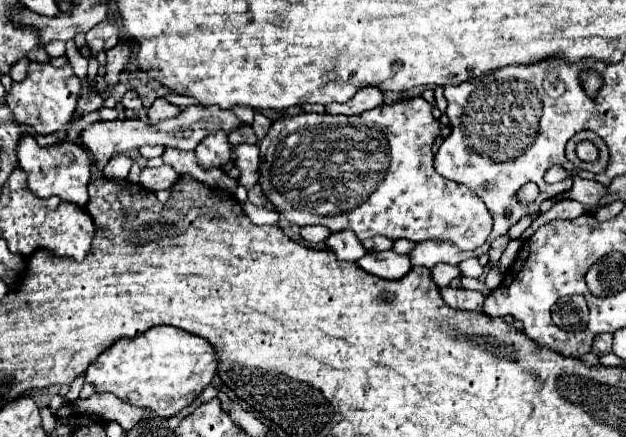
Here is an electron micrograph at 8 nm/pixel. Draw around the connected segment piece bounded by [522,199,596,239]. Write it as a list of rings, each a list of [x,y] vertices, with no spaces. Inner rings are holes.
[[[572,199],[558,201],[550,211],[540,213],[540,215],[532,221],[532,225],[524,231],[522,239],[532,237],[544,223],[550,223],[550,221],[554,221],[554,219],[574,219],[574,217],[578,217],[578,215],[582,215],[582,213],[588,213],[588,211],[594,211],[594,209],[596,209],[596,207],[584,207],[582,203],[576,203],[576,201],[572,201]]]

